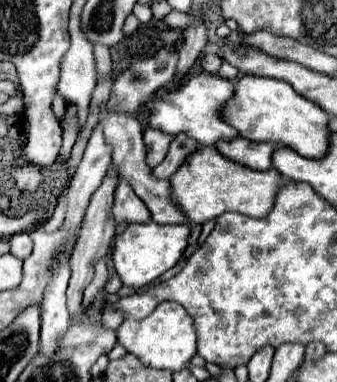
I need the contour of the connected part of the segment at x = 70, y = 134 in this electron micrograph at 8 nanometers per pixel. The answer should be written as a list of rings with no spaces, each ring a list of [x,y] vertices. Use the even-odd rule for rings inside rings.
[[[65,117],[61,120],[61,124],[63,125],[63,142],[60,149],[60,154],[62,154],[62,162],[64,162],[64,160],[66,160],[66,156],[71,154],[78,134],[75,124],[71,119]]]

